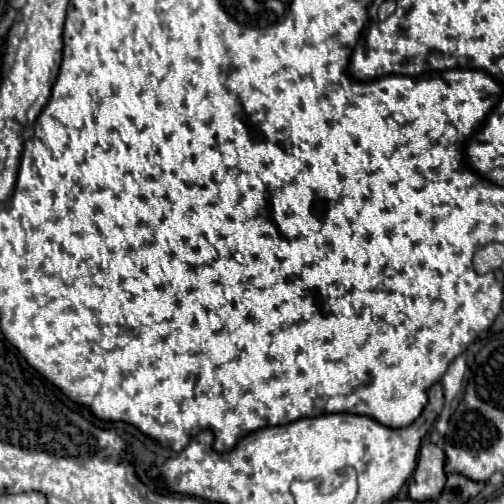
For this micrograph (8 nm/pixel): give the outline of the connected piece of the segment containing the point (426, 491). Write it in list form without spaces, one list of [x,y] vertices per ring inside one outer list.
[[[425,443],[419,451],[419,463],[409,481],[409,497],[413,501],[433,501],[447,483],[447,455],[435,443]]]

